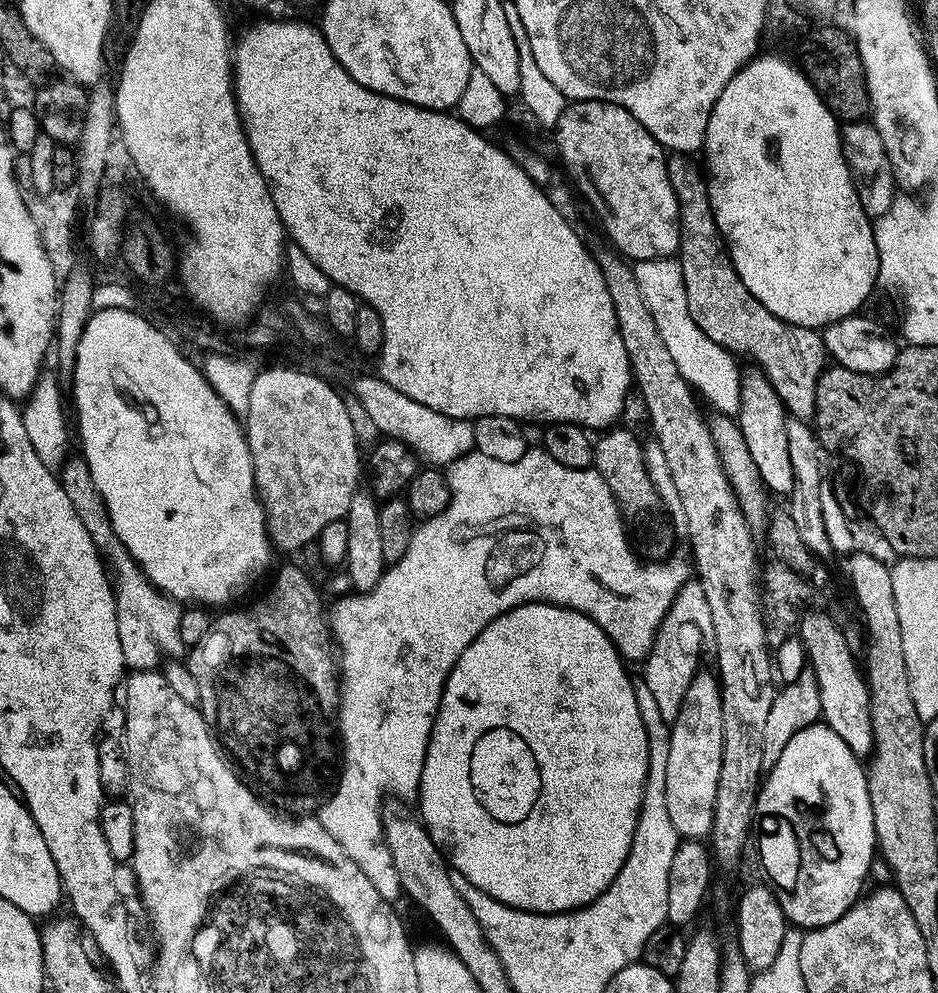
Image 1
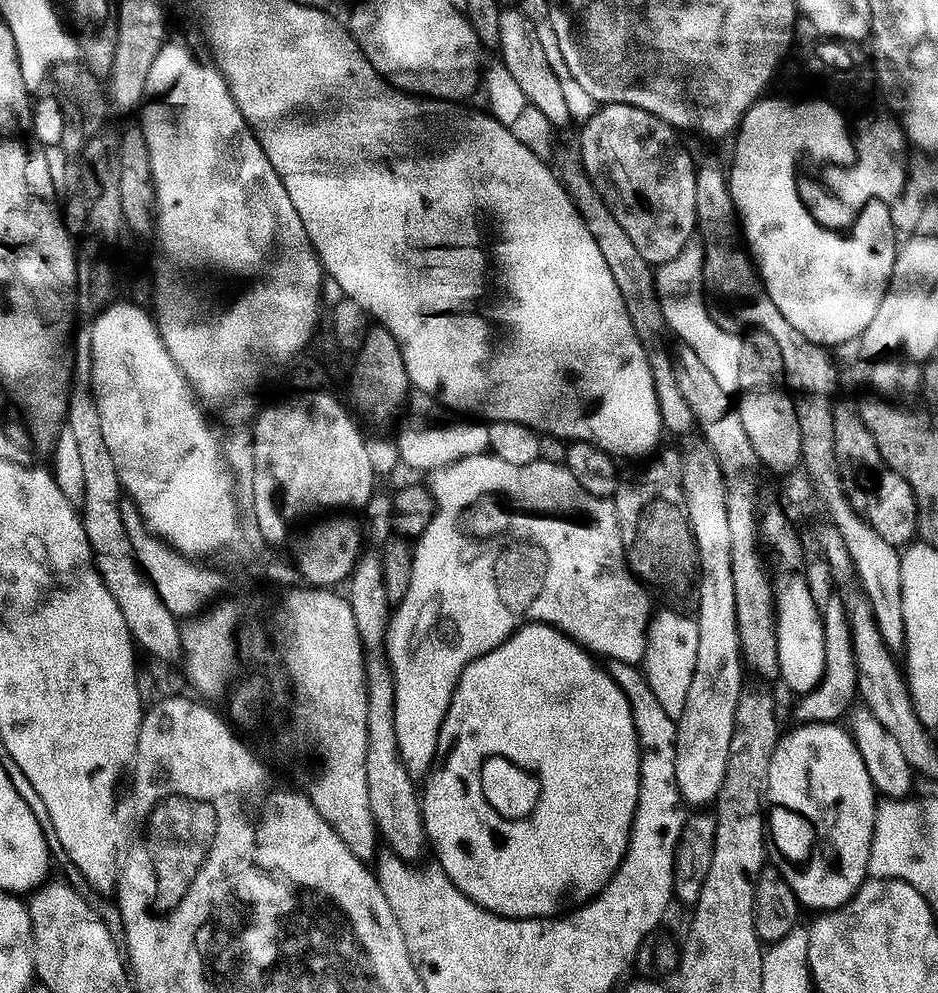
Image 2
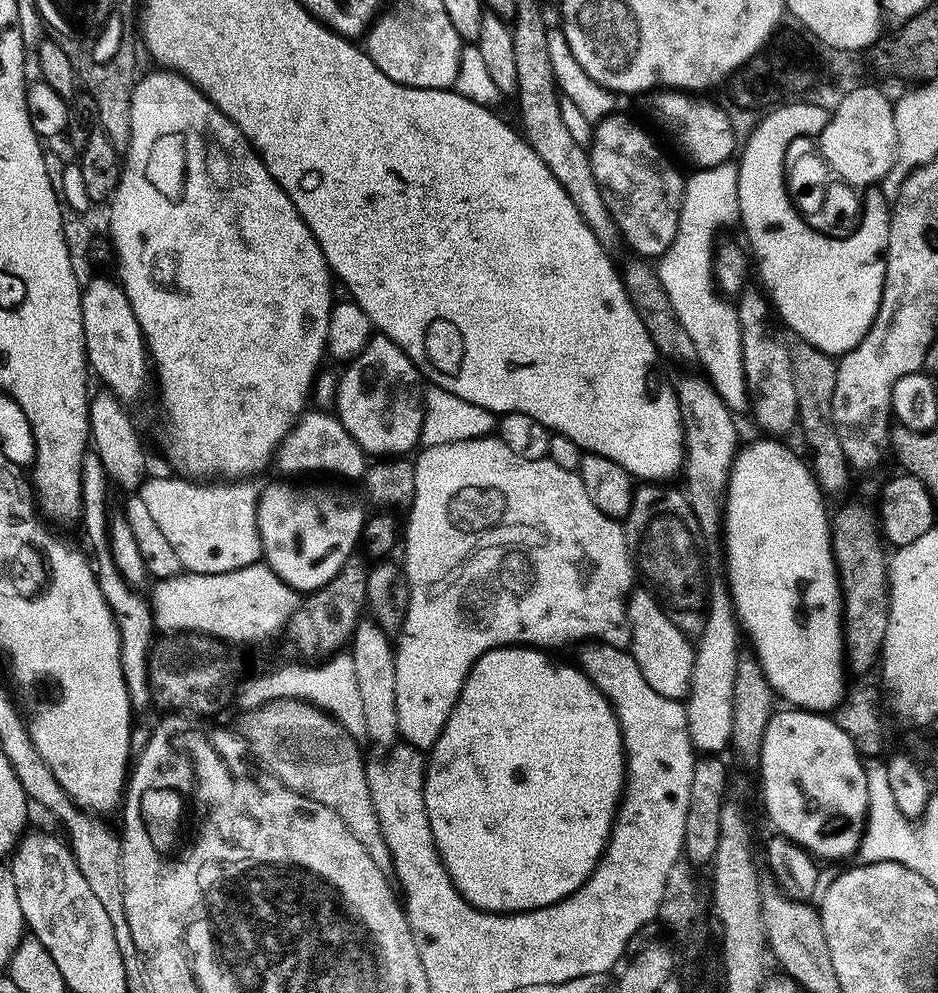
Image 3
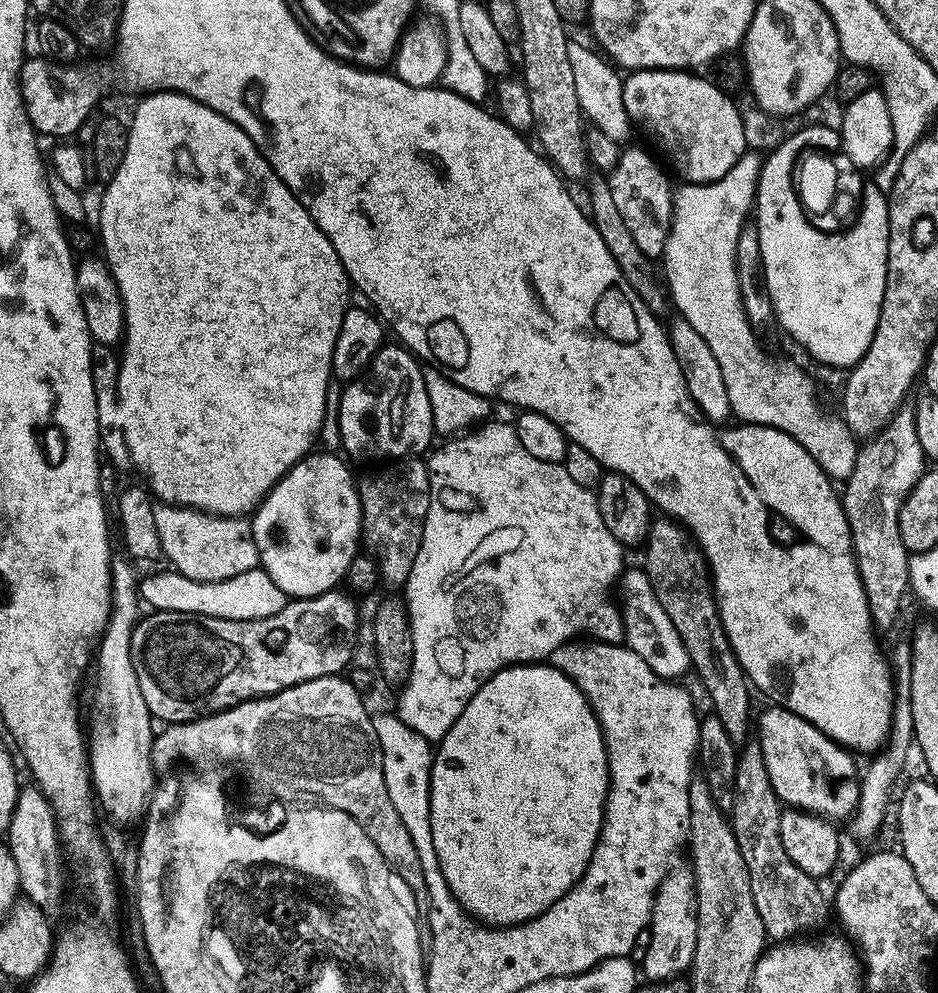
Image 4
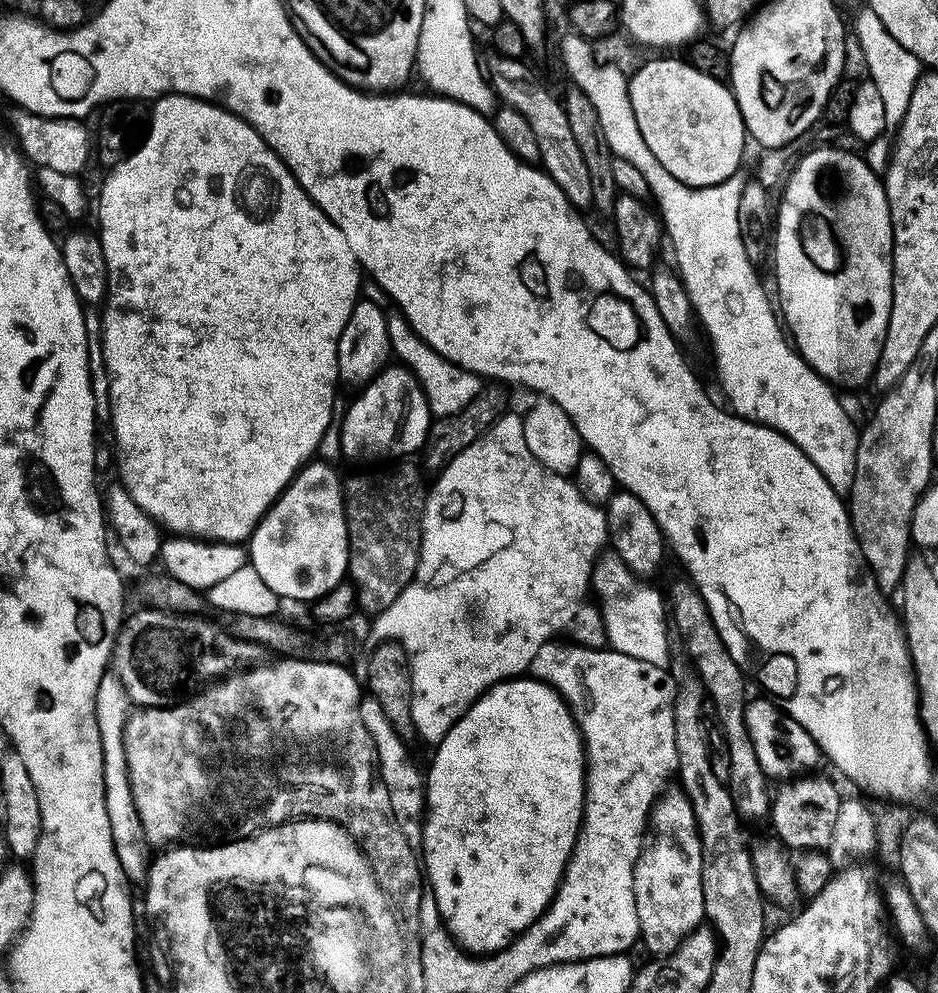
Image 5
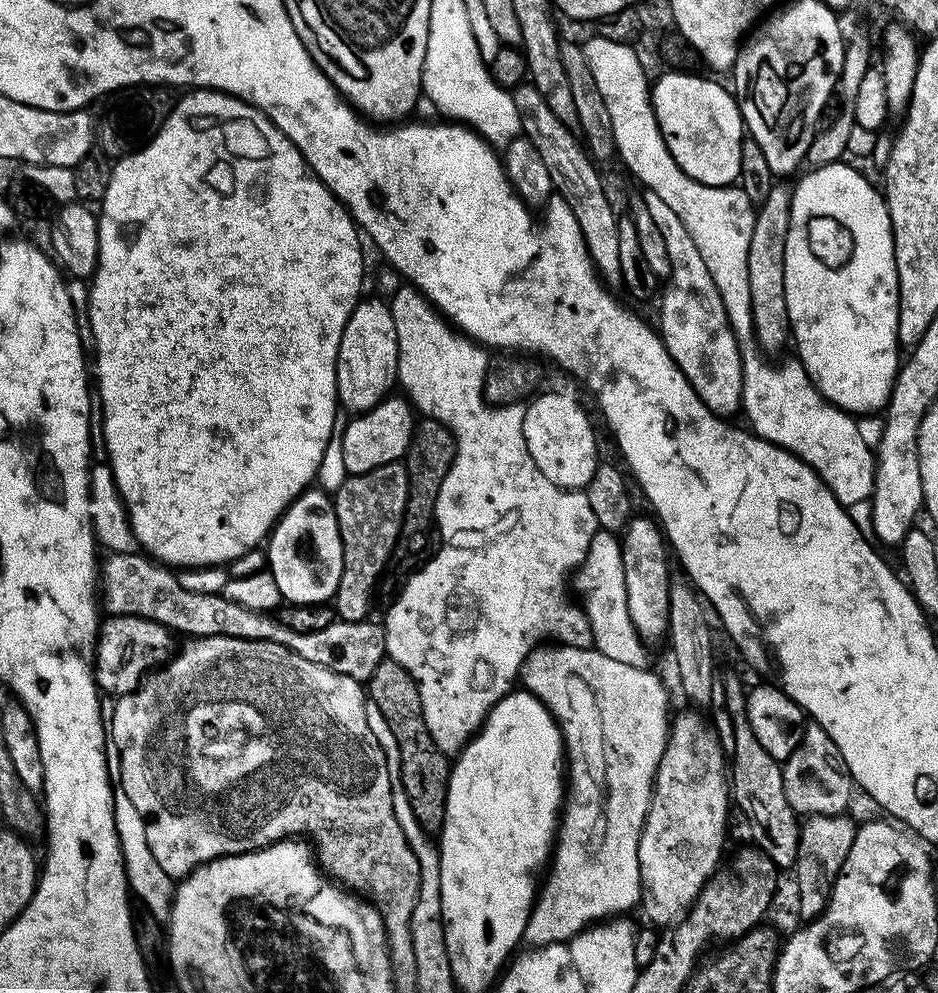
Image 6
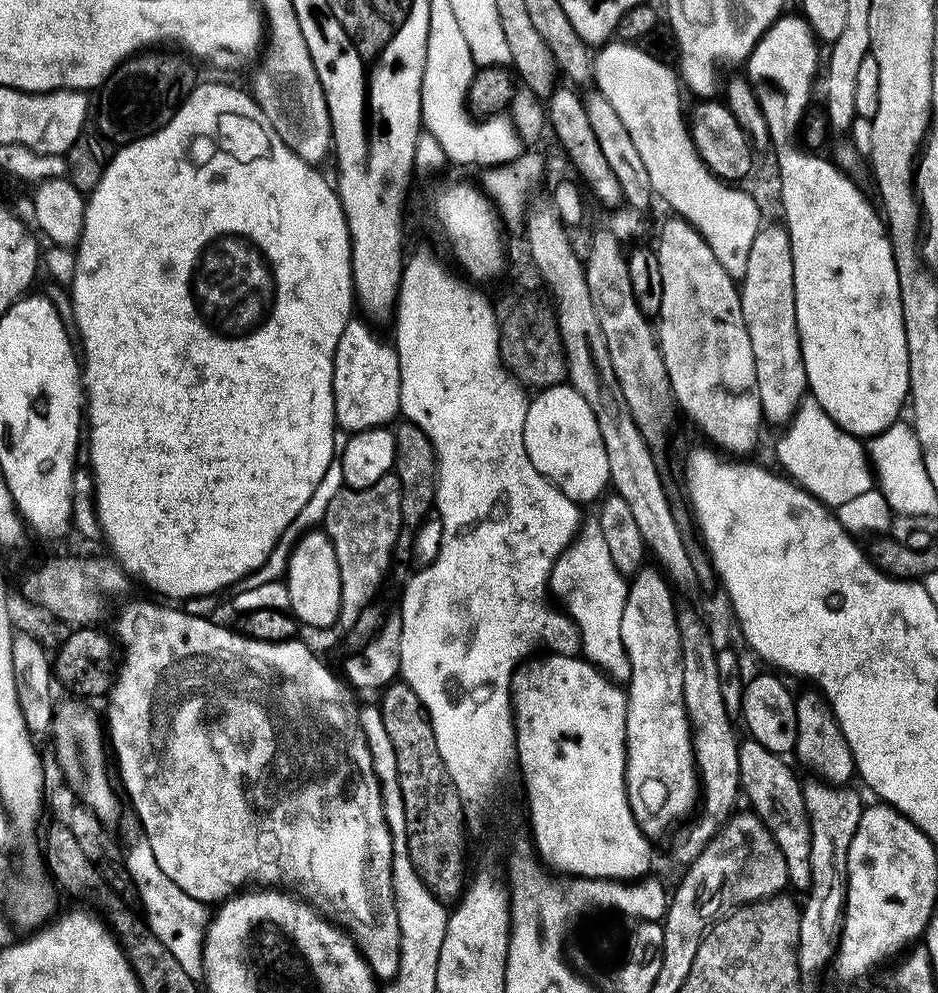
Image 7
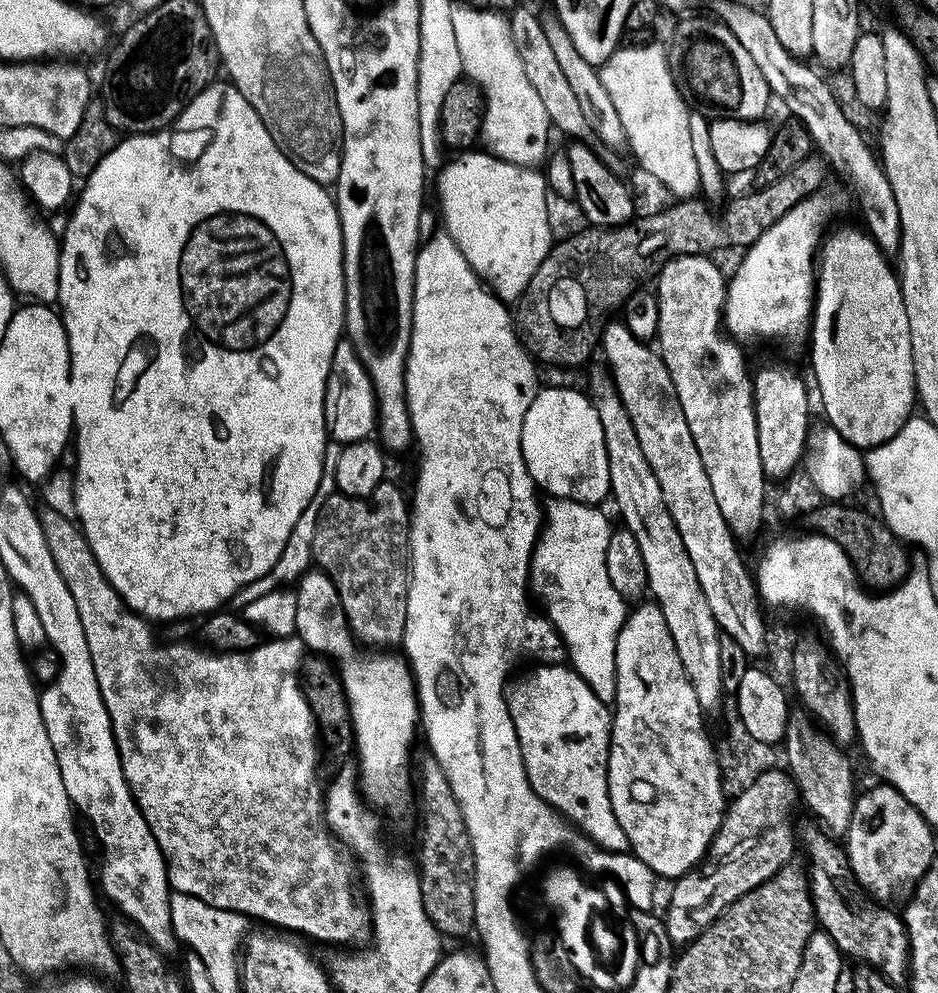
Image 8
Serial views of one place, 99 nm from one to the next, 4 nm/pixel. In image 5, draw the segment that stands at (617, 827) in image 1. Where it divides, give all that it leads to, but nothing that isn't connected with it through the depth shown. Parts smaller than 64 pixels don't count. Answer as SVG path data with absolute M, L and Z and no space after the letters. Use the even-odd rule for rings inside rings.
M513 678L492 685L459 722L444 736L435 749L432 769L426 772L426 819L423 821L424 842L422 845L422 864L426 869L426 880L430 885L430 896L438 910L441 921L449 936L476 958L495 954L508 947L520 933L525 932L535 920L545 912L556 896L556 890L568 869L568 860L576 840L580 836L580 823L584 820L584 801L586 799L586 757L584 738L568 704L549 684L535 678Z

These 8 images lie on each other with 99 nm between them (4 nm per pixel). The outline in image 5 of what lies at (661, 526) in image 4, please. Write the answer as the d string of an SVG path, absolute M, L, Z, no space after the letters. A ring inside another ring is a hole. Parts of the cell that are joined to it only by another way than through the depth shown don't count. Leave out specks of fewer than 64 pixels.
M681 578L669 592L666 592L666 596L670 601L671 615L672 612L676 615L676 624L680 627L681 634L688 639L688 652L696 662L694 668L704 684L707 699L711 703L712 700L716 703L716 712L720 715L719 727L724 733L728 750L726 787L732 793L732 801L736 804L737 813L745 821L756 820L759 816L767 817L770 812L770 788L768 792L770 780L764 775L758 754L754 752L754 742L750 742L750 734L746 730L745 673L734 662L734 658L730 658L703 598L687 579Z

